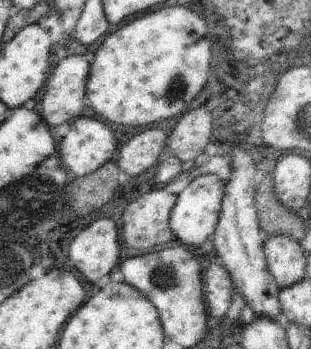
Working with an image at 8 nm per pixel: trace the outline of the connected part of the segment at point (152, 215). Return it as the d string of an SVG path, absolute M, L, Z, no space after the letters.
M154 187L149 193L143 194L117 216L120 226L120 233L128 247L140 249L140 253L148 253L156 248L163 248L176 242L176 239L169 226L171 209L176 203L177 195L169 193L163 187Z

